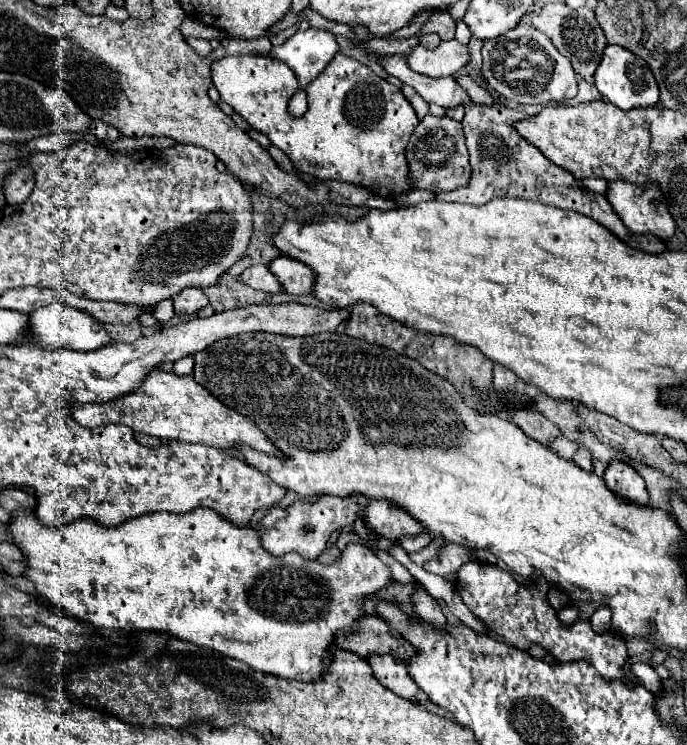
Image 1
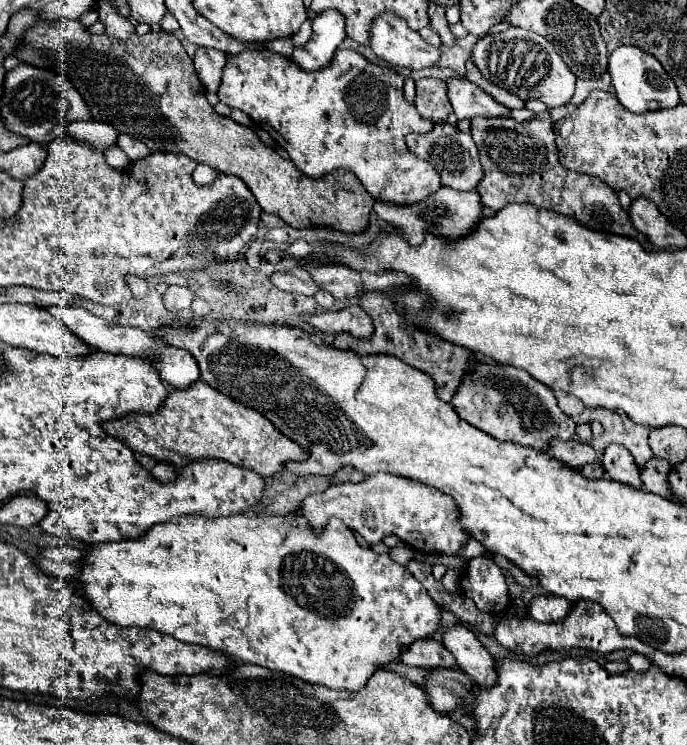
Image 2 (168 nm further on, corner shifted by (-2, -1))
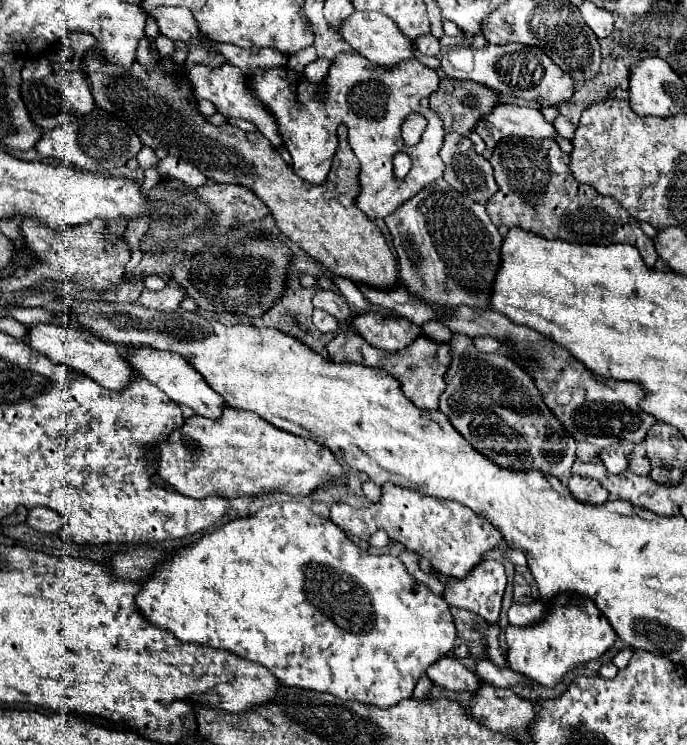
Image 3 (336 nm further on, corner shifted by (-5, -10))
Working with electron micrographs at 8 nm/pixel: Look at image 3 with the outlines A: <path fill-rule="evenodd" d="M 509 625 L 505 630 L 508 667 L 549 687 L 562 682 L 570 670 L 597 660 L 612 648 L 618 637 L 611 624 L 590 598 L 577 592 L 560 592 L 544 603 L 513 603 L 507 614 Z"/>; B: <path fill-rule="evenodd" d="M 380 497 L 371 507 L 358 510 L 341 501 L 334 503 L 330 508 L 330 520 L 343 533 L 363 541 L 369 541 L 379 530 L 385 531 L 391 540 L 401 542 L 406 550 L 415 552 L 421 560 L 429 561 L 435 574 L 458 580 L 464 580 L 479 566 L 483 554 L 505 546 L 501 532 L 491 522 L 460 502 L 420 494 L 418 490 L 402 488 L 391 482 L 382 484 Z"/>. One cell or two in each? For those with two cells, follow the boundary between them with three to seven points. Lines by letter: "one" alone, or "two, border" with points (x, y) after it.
A: two, border (546, 603), (544, 614), (534, 623), (528, 625), (509, 624)
B: one

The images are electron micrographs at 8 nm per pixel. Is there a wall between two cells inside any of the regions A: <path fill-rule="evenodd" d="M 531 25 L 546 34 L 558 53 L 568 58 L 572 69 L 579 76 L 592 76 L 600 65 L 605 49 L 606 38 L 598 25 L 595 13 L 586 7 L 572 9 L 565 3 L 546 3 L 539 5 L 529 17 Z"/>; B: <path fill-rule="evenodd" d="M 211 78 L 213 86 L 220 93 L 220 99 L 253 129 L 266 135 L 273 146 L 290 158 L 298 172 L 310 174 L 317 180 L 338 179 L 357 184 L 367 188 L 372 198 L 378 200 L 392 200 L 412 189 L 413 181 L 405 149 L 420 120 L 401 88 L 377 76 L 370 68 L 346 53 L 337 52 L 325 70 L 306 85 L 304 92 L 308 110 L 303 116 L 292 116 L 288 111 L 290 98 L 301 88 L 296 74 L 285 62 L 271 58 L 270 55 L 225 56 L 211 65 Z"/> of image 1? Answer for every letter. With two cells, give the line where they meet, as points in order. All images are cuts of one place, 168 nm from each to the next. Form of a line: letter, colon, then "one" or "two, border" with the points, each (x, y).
A: one
B: one

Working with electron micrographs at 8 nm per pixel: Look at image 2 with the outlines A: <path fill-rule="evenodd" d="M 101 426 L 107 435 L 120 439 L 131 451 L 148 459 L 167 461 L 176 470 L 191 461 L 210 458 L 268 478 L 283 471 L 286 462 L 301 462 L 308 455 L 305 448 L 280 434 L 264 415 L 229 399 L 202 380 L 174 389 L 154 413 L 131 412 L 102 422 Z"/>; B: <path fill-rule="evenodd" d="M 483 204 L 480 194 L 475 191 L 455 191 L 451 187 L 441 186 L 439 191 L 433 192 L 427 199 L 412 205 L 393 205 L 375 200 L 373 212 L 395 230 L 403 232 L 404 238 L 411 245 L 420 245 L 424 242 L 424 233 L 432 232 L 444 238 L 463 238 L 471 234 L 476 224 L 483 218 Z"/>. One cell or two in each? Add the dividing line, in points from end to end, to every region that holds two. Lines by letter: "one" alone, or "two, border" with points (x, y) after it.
A: one
B: one

